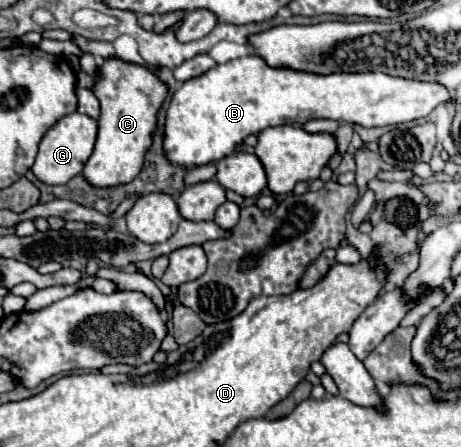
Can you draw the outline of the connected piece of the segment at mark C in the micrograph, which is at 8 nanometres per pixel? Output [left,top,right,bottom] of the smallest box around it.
[83,59,167,187]

